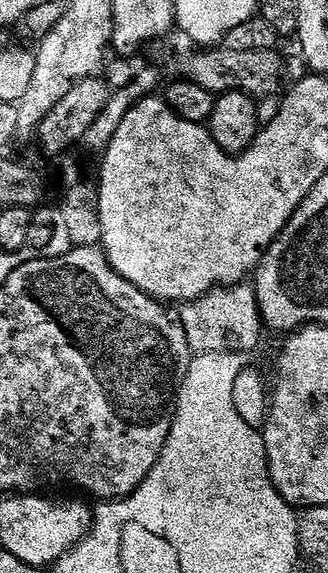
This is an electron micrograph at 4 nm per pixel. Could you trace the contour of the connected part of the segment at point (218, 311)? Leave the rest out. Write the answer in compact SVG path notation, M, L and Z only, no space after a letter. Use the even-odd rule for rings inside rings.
M243 281L233 287L215 288L199 299L189 300L181 306L178 323L187 345L193 354L225 354L250 351L258 343L258 334L264 328L262 312L258 310L258 292L249 282ZM222 319L222 339L214 339L216 345L210 347L212 339L206 339L210 327Z

